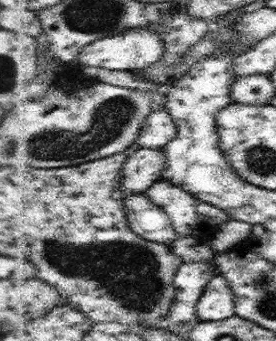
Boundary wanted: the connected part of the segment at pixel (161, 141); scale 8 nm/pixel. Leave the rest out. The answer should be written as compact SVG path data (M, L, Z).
M165 107L149 116L138 143L143 148L165 149L178 136L178 133L178 122L174 120L174 114Z

